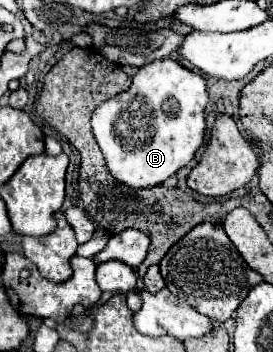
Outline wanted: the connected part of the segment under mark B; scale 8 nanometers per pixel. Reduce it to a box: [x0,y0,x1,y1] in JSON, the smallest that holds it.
[91,59,207,189]

